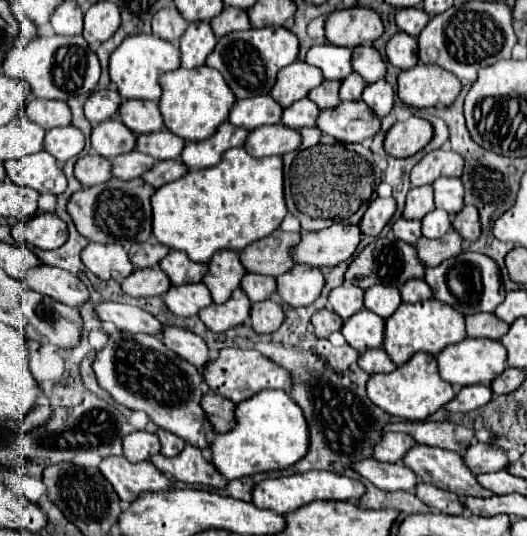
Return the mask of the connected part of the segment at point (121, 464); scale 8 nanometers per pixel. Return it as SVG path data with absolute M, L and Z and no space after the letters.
M106 457L98 469L124 503L134 501L140 491L164 491L172 485L150 461L130 463L126 457Z

